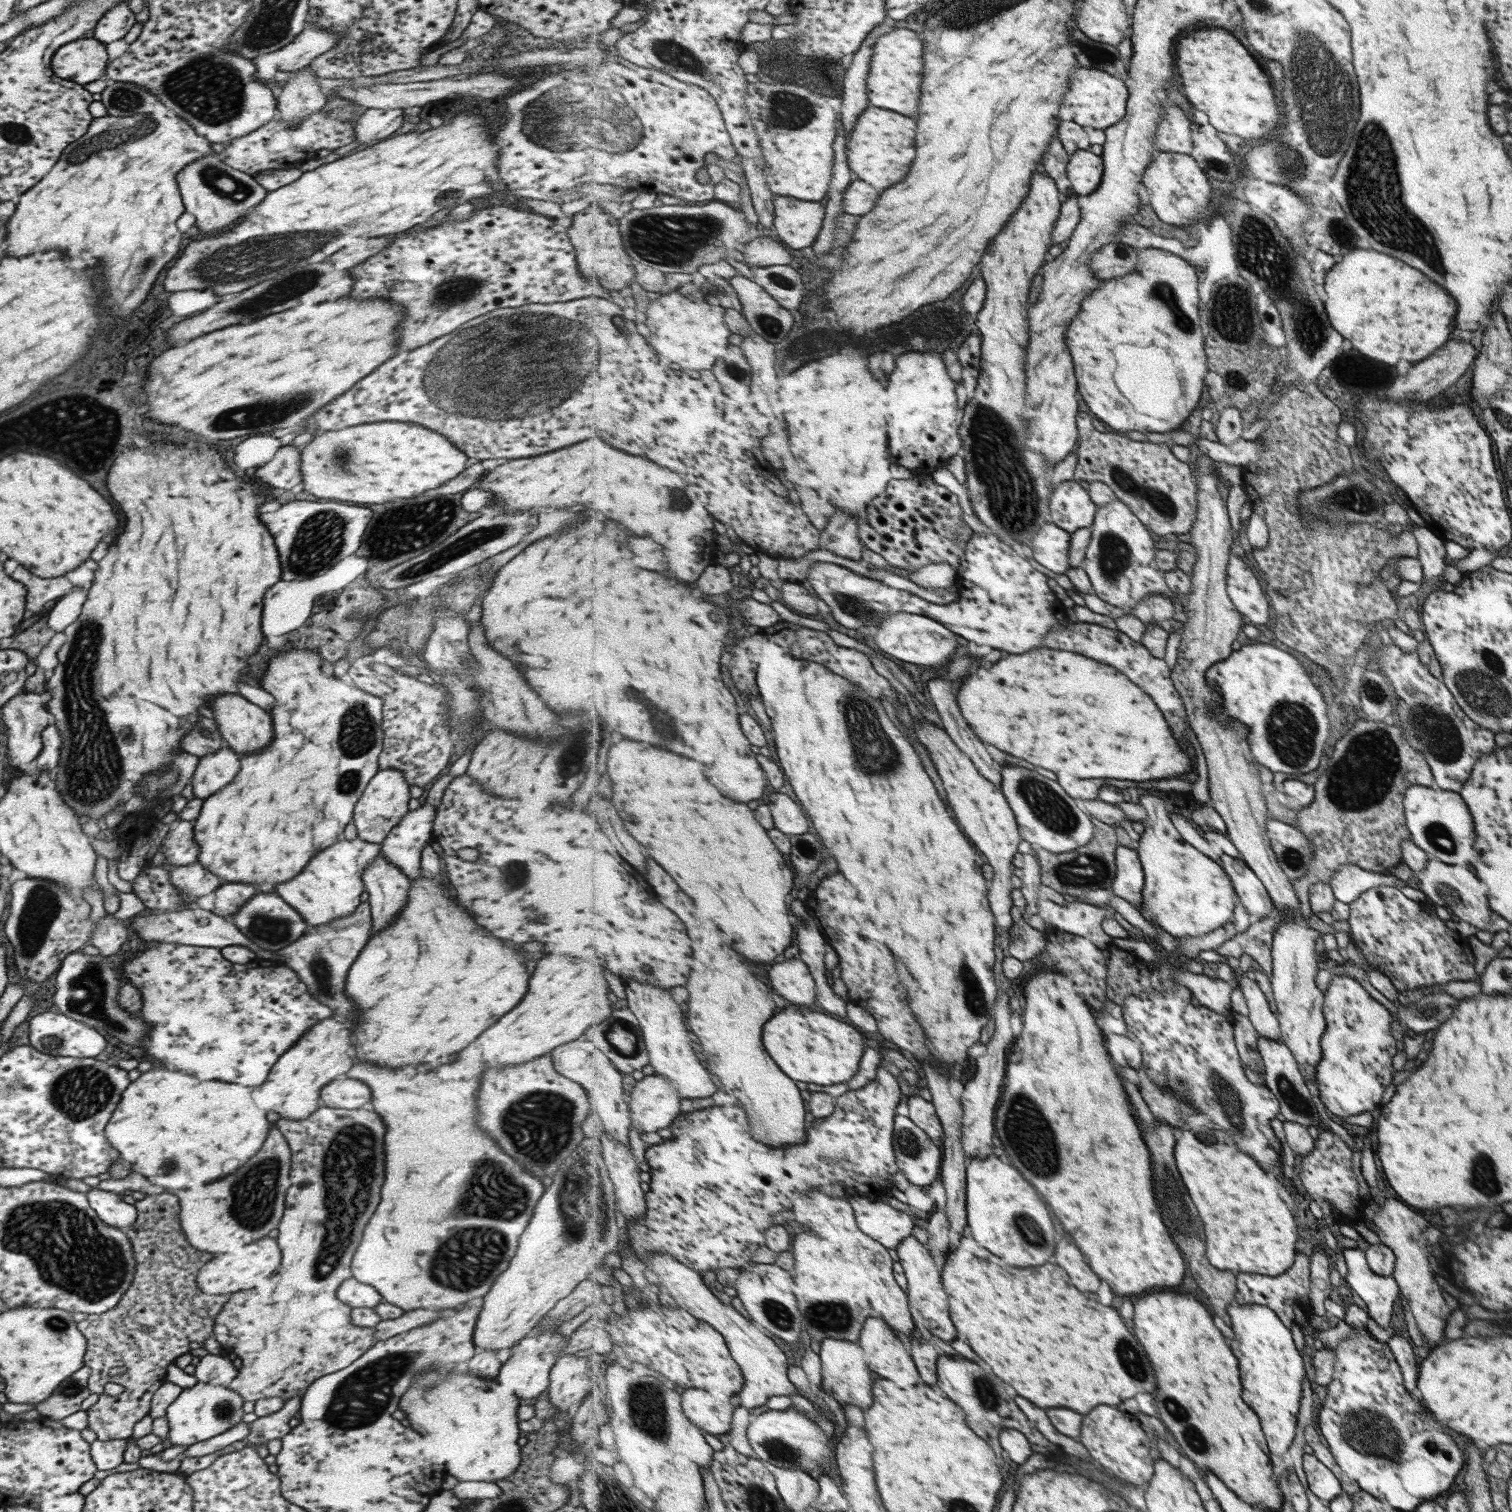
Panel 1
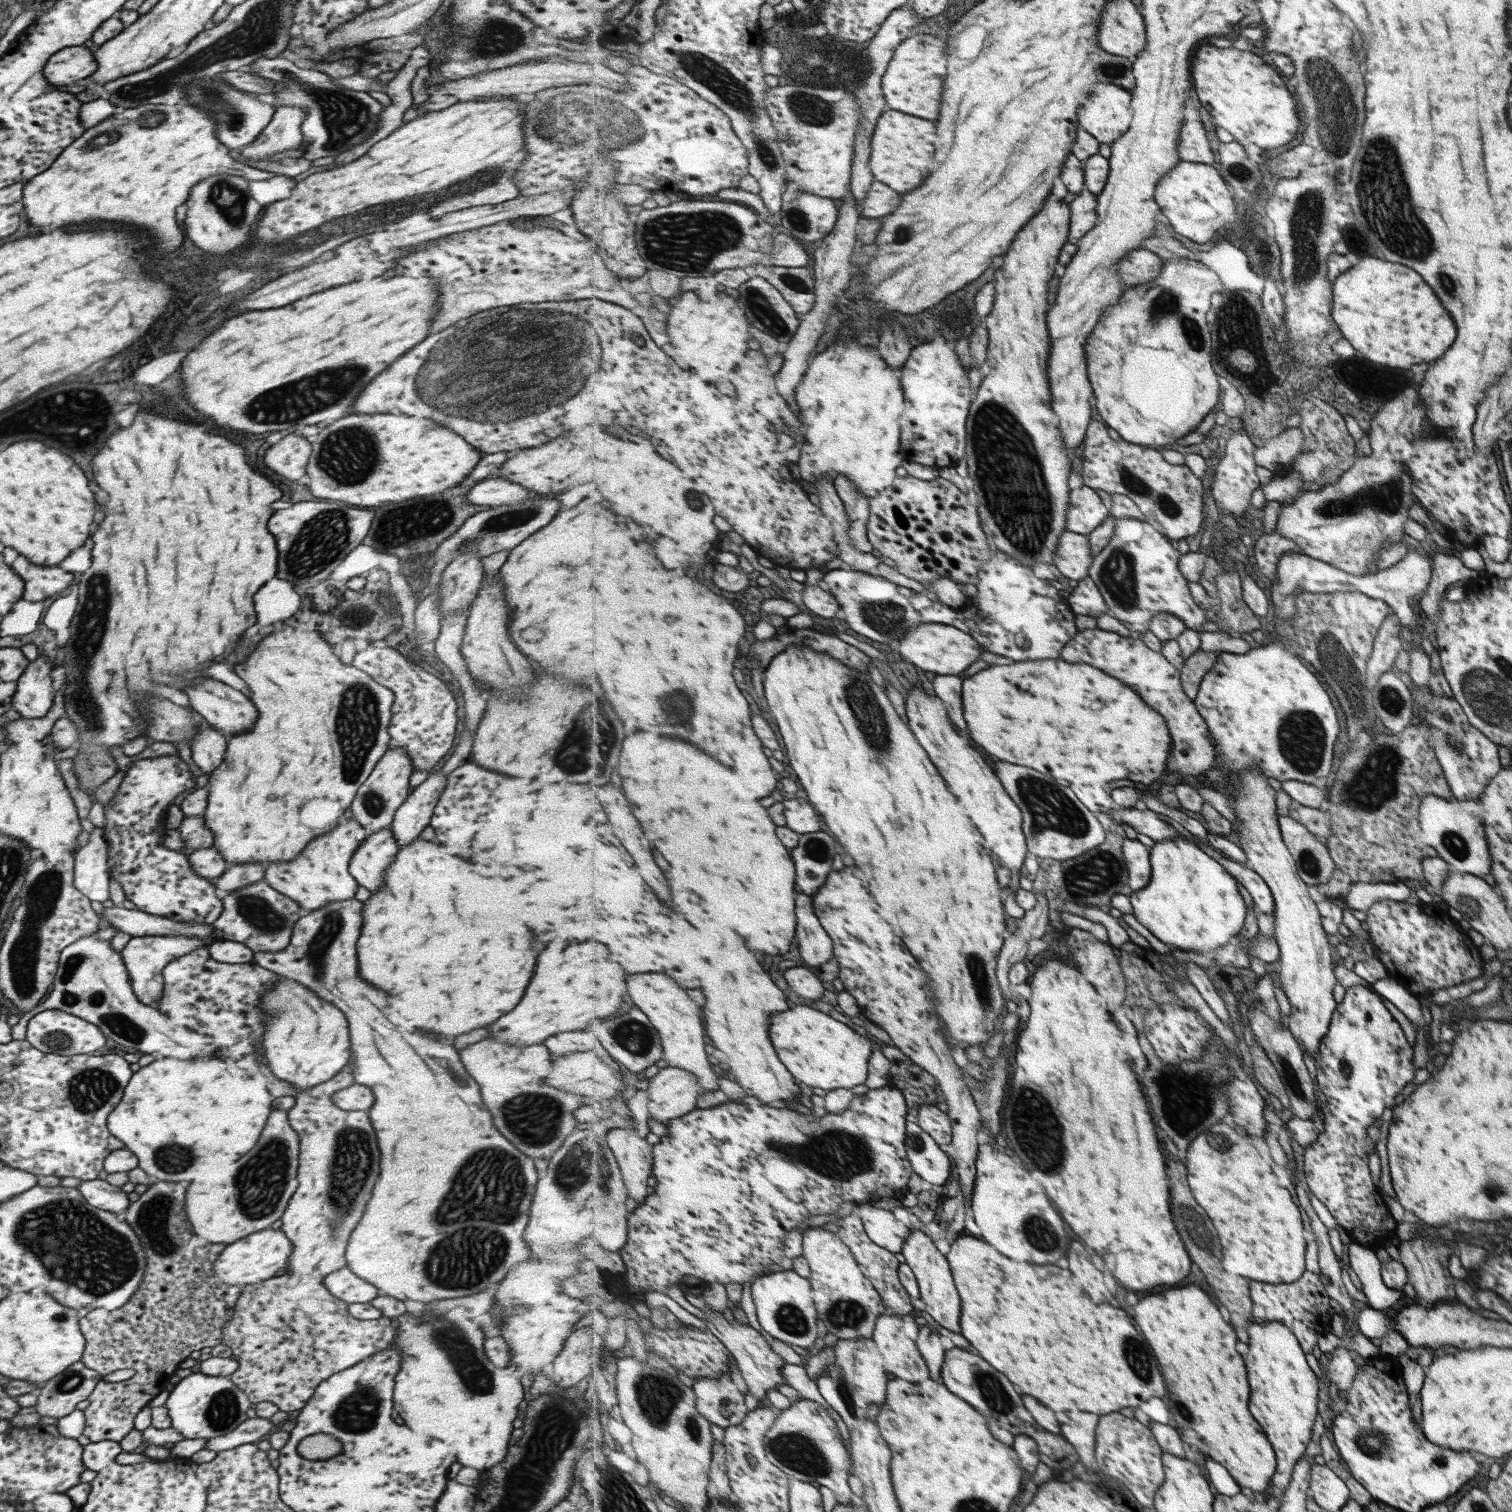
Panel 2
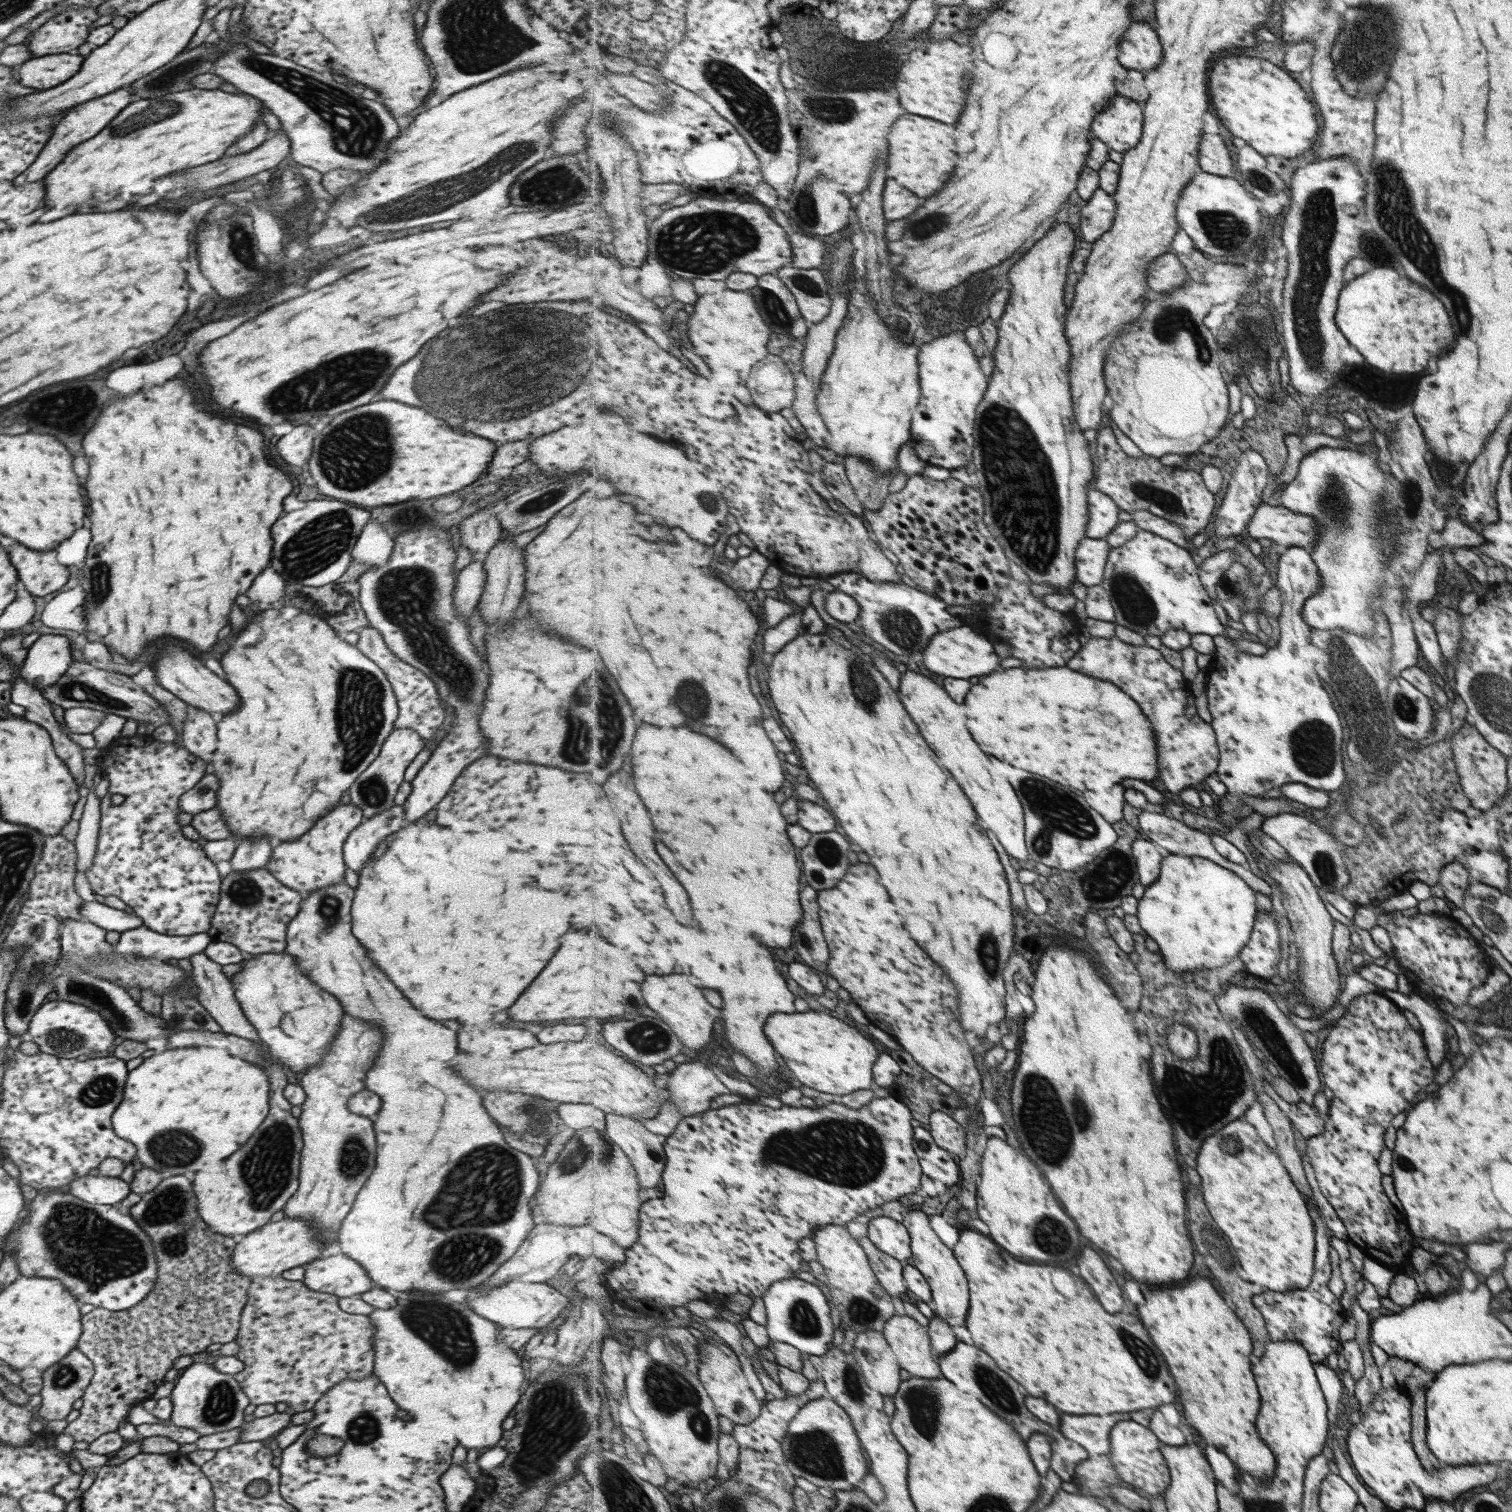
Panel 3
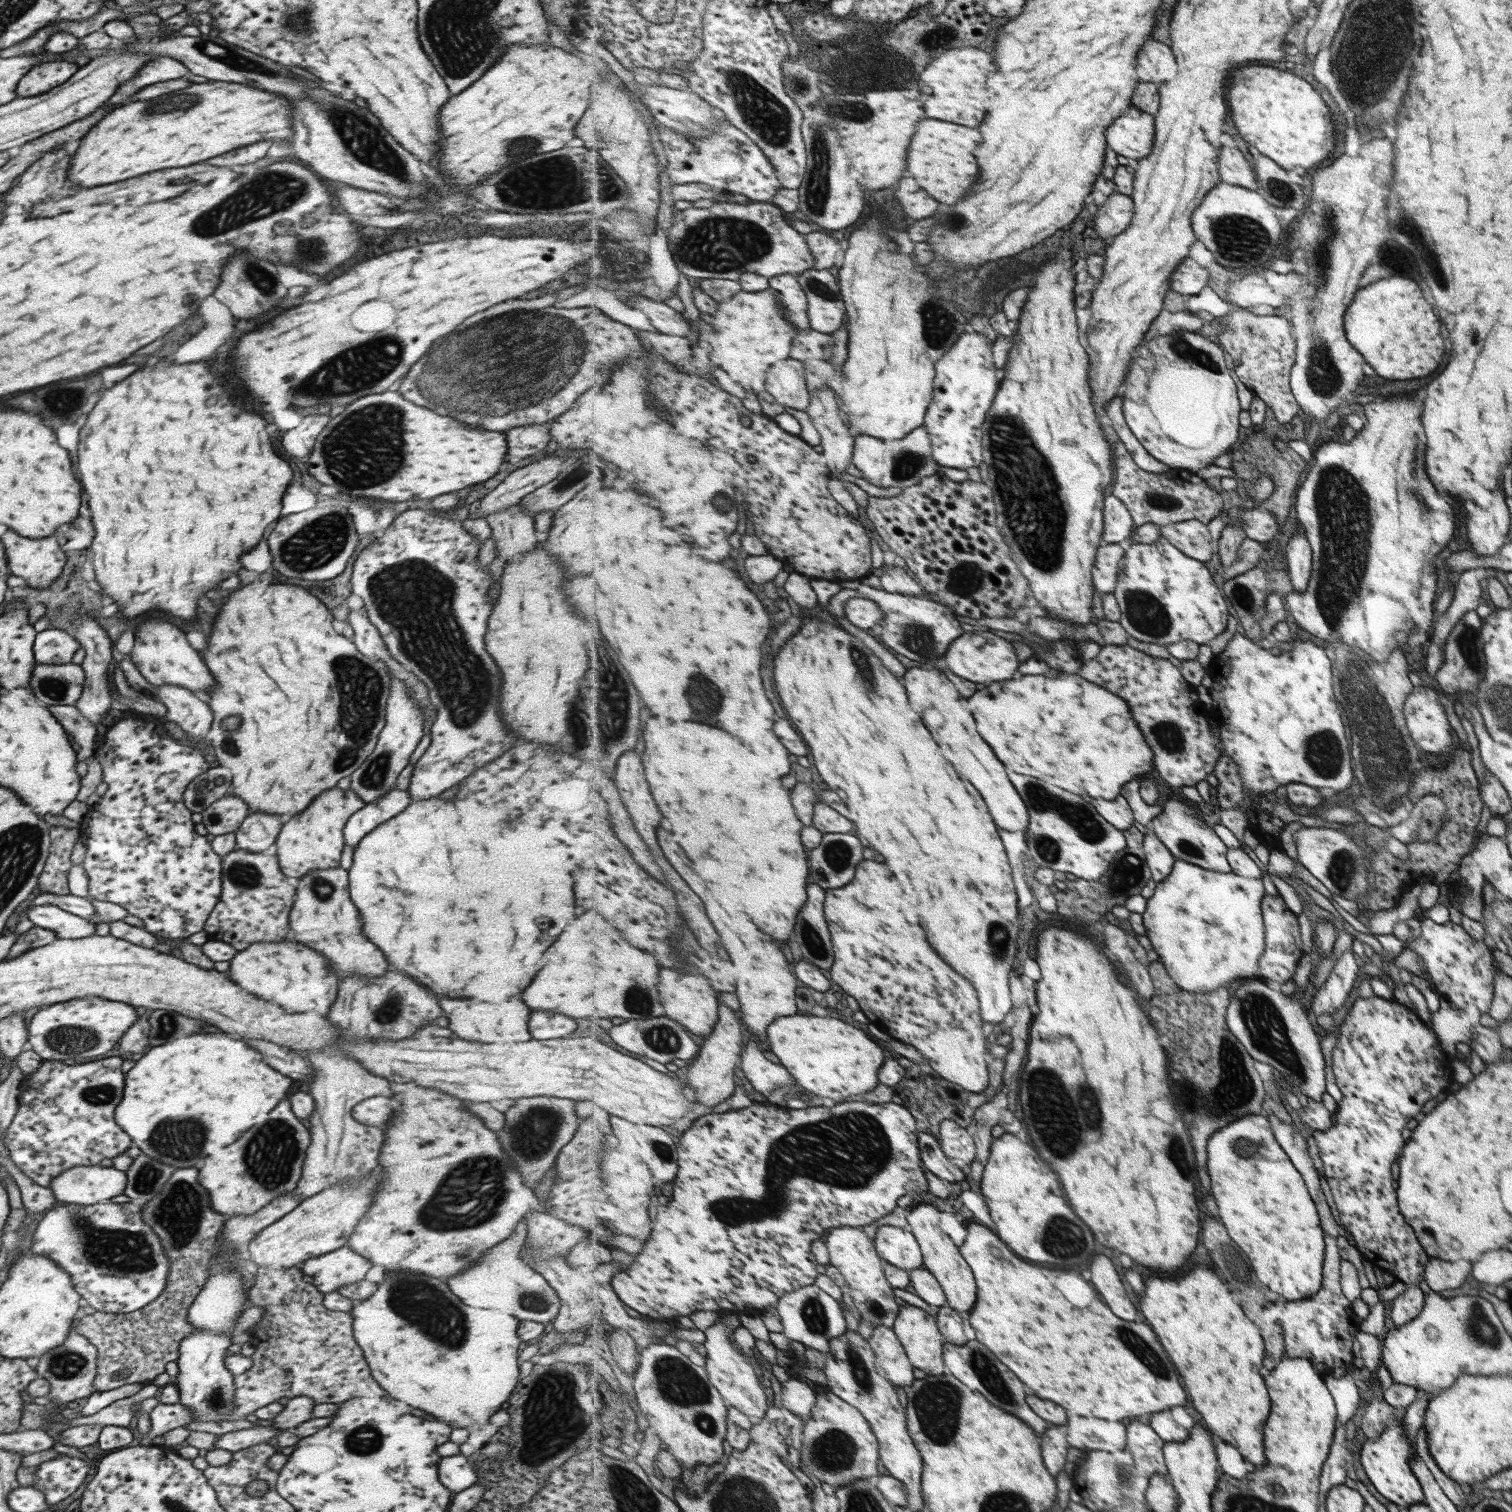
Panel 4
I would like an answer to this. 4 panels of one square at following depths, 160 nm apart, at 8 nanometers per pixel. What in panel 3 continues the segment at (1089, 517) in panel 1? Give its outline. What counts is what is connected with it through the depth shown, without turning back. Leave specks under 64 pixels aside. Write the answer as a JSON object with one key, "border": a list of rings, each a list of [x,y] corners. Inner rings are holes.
{"border":[[[1097,488],[1089,491],[1089,512],[1089,538],[1107,539],[1121,522],[1120,506],[1108,494]]]}

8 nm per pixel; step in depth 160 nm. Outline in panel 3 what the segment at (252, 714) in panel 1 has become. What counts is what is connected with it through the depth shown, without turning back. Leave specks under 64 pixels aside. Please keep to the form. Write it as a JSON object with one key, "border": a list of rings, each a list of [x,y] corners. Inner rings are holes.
{"border":[[[167,644],[167,646],[159,648],[153,666],[155,666],[155,678],[159,686],[174,694],[187,706],[204,710],[214,717],[223,716],[223,714],[237,708],[235,690],[227,682],[217,678],[213,672],[209,672],[195,656],[191,656],[181,646],[169,646]]]}

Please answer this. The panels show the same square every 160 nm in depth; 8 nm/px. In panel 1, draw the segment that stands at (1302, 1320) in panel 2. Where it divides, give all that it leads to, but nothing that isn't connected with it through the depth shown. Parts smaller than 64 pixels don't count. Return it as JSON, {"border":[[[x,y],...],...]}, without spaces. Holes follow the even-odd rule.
{"border":[[[1297,1254],[1296,1261],[1293,1262],[1289,1269],[1281,1274],[1280,1277],[1269,1277],[1266,1275],[1239,1273],[1238,1291],[1236,1299],[1240,1304],[1257,1303],[1261,1306],[1269,1307],[1269,1310],[1276,1311],[1280,1317],[1280,1321],[1285,1323],[1290,1329],[1294,1328],[1293,1320],[1293,1306],[1294,1304],[1306,1312],[1311,1312],[1308,1306],[1308,1292],[1309,1292],[1309,1263],[1310,1257],[1305,1254]]]}

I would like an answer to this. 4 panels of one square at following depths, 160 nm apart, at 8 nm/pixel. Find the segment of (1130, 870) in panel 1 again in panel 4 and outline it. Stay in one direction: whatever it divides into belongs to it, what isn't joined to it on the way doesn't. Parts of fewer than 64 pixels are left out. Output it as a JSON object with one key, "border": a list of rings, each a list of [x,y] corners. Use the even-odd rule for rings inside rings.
{"border":[[[1157,833],[1148,834],[1145,837],[1144,849],[1148,867],[1153,873],[1153,880],[1163,882],[1173,871],[1176,856],[1167,848]]]}

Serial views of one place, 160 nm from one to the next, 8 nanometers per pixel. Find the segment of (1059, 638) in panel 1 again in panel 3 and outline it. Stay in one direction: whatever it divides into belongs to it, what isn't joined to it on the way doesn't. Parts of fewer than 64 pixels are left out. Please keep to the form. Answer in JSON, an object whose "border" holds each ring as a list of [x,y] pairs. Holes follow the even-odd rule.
{"border":[[[1091,639],[1068,662],[1073,670],[1116,683],[1137,702],[1157,730],[1157,742],[1161,746],[1161,780],[1173,794],[1181,794],[1190,787],[1199,785],[1209,774],[1215,774],[1220,766],[1221,754],[1216,731],[1207,722],[1195,702],[1191,684],[1184,671],[1174,668],[1165,660],[1165,655],[1151,646],[1133,646],[1124,639]]]}

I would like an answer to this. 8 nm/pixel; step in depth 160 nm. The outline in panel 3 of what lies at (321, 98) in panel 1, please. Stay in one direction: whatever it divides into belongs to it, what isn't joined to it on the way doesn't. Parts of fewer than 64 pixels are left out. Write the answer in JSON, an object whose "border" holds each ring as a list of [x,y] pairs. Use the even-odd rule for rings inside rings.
{"border":[[[282,128],[274,133],[269,131],[268,137],[253,150],[248,150],[243,154],[235,154],[229,156],[229,158],[221,158],[217,162],[209,162],[209,166],[203,164],[190,169],[184,170],[184,173],[178,172],[174,176],[166,176],[161,179],[161,182],[157,182],[159,185],[160,197],[164,198],[179,198],[184,195],[188,190],[193,192],[193,186],[195,190],[213,190],[213,188],[219,188],[219,186],[225,186],[225,184],[238,183],[242,178],[247,176],[253,176],[257,172],[263,172],[263,170],[274,171],[274,167],[284,162],[289,152],[289,139],[287,135],[282,131]]]}

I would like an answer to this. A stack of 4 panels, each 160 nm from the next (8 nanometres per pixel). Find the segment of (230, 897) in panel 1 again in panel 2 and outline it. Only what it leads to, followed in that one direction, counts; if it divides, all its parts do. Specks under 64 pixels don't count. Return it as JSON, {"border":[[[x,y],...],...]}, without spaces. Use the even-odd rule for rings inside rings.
{"border":[[[233,864],[227,867],[219,877],[213,880],[215,884],[215,894],[222,898],[232,890],[239,888],[241,885],[251,884],[261,880],[264,875],[265,865],[261,864]]]}

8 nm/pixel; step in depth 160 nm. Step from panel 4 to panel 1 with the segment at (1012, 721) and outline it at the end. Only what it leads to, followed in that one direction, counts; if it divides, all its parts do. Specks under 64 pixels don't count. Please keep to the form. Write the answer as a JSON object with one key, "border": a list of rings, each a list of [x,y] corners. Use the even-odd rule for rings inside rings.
{"border":[[[1042,646],[1034,648],[1025,654],[1011,654],[1005,658],[1000,658],[997,664],[991,668],[981,668],[975,674],[971,674],[961,692],[959,692],[959,704],[963,710],[965,720],[973,726],[977,736],[985,744],[993,744],[999,750],[1005,750],[1017,758],[1023,758],[1035,766],[1053,770],[1053,772],[1071,772],[1077,778],[1117,778],[1117,780],[1135,780],[1135,782],[1147,782],[1147,780],[1165,780],[1165,778],[1174,778],[1180,774],[1185,774],[1191,770],[1191,758],[1185,754],[1185,748],[1181,748],[1181,742],[1173,735],[1173,730],[1169,726],[1168,719],[1152,699],[1152,695],[1136,682],[1133,682],[1128,675],[1119,672],[1115,667],[1109,666],[1104,662],[1099,662],[1083,654],[1077,654],[1071,650],[1055,650],[1053,648]]]}

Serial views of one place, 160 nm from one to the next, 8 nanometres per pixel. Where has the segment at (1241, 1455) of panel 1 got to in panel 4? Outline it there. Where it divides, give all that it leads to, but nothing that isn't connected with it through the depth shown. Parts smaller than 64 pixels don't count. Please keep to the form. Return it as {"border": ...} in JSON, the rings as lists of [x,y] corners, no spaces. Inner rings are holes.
{"border":[[[1201,1264],[1179,1280],[1169,1276],[1149,1278],[1141,1310],[1181,1370],[1185,1388],[1203,1414],[1207,1428],[1237,1446],[1255,1468],[1264,1465],[1263,1422],[1269,1416],[1270,1406],[1259,1376],[1263,1340],[1221,1276]]]}

